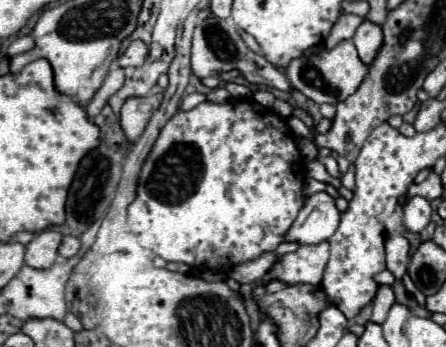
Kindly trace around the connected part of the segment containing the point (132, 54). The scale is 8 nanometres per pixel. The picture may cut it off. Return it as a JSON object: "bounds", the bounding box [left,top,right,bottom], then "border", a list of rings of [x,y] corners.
{"bounds":[119,41,149,67],"border":[[[131,41],[127,51],[119,57],[119,65],[121,67],[141,67],[147,61],[147,55],[149,55],[149,49],[143,41]]]}

